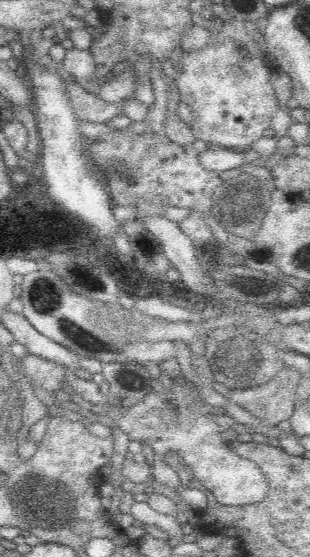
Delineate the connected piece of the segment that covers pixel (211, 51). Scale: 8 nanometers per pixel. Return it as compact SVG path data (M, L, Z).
M234 18L232 22L226 23L221 22L220 27L218 29L210 30L210 40L203 48L196 51L184 51L183 56L179 59L178 64L175 66L176 69L172 71L172 69L168 69L170 75L174 73L174 81L177 90L180 92L181 100L186 103L186 105L190 106L191 109L191 122L190 127L192 132L194 133L195 140L206 142L207 144L214 144L222 146L222 148L233 148L240 149L242 151L249 150L255 142L264 138L264 131L270 128L270 122L272 121L272 116L276 113L278 106L281 104L278 103L276 98L276 93L274 88L272 88L272 84L270 84L270 74L274 67L265 62L266 52L262 52L260 50L260 41L263 41L263 34L258 30L257 21L244 21L243 19Z

